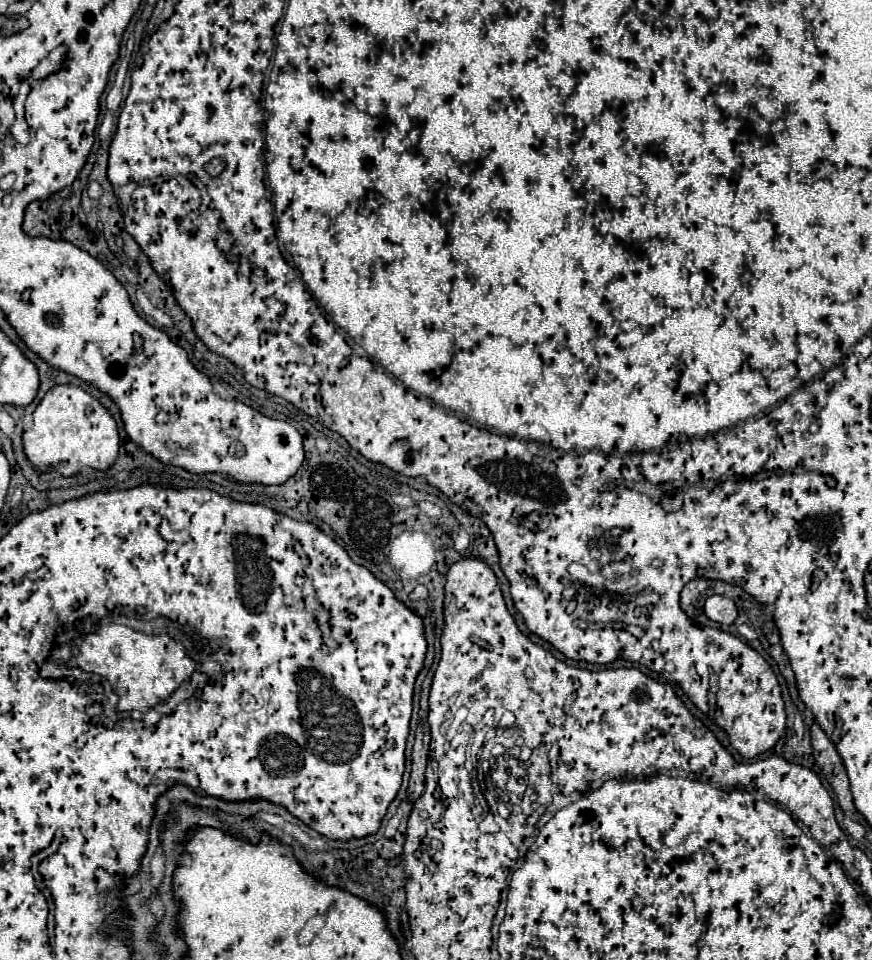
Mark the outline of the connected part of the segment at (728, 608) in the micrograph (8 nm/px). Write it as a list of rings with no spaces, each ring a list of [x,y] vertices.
[[[711,595],[707,597],[705,601],[705,607],[703,607],[705,615],[715,621],[715,623],[721,623],[721,625],[731,625],[737,617],[737,607],[731,599],[723,597],[723,595]]]

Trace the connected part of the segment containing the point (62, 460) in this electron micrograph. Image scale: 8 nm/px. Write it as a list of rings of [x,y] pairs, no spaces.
[[[55,385],[37,405],[33,427],[23,433],[23,451],[37,471],[55,467],[63,477],[79,473],[81,467],[105,471],[115,463],[119,453],[117,423],[111,413],[81,387]]]

